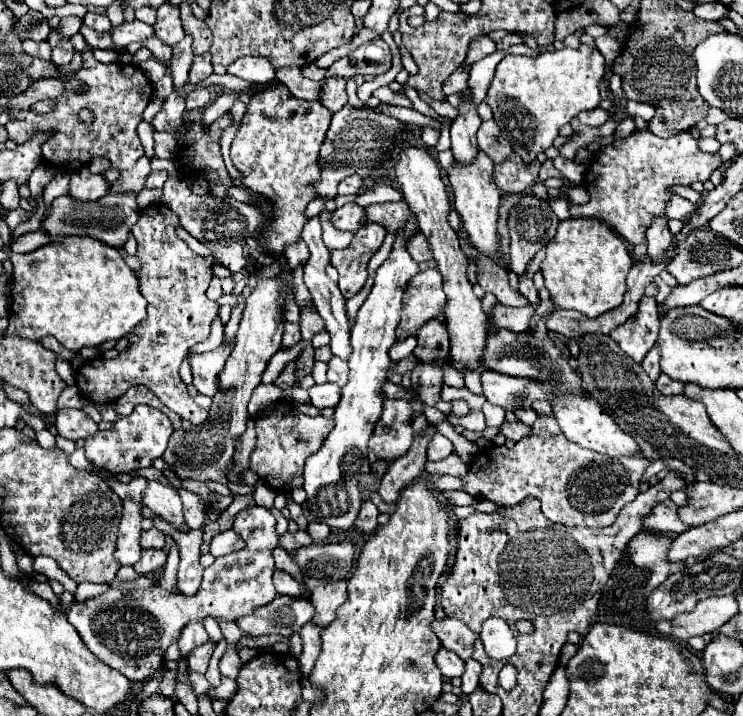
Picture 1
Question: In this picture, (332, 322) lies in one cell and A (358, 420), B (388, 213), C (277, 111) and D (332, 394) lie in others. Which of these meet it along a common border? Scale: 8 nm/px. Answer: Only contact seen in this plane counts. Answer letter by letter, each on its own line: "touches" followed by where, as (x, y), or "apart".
A: touches (349, 344)
B: apart
C: touches (303, 227)
D: apart

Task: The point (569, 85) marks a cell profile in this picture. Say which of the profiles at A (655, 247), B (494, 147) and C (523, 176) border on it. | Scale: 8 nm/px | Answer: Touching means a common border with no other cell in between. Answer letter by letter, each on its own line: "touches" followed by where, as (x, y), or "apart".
A: apart
B: touches (502, 135)
C: touches (523, 159)

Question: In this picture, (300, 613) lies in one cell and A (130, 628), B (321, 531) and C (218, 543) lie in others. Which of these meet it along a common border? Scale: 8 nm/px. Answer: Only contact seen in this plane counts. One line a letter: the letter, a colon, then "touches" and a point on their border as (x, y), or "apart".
A: touches (255, 608)
B: apart
C: apart

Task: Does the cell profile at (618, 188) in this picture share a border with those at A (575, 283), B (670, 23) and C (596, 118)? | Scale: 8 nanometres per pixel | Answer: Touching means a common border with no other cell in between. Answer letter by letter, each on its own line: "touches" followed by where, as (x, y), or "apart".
A: touches (606, 225)
B: touches (670, 136)
C: apart

